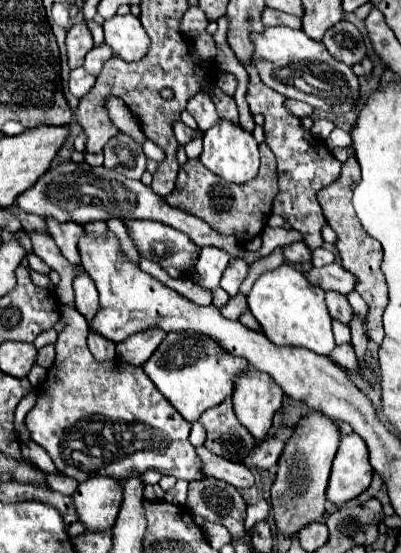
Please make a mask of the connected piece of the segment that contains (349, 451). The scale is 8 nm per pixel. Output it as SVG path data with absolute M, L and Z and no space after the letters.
M356 435L342 437L340 449L332 463L330 483L328 483L328 501L334 505L342 505L354 497L358 497L362 491L368 489L372 481L372 467L368 461L368 447L366 443Z

